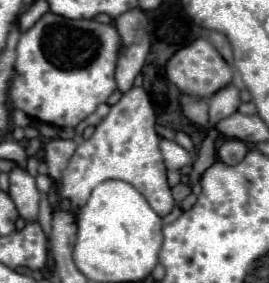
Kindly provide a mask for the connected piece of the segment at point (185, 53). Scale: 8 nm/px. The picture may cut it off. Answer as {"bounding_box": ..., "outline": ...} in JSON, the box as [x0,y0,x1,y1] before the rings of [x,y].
{"bounding_box":[166,38,232,98],"outline":[[[204,38],[194,40],[190,46],[178,50],[170,62],[166,64],[166,74],[168,80],[178,86],[180,92],[188,94],[188,96],[196,96],[196,98],[210,98],[212,94],[216,94],[220,88],[228,86],[232,82],[232,68],[228,74],[228,64],[226,60],[218,54],[218,50]]]}

